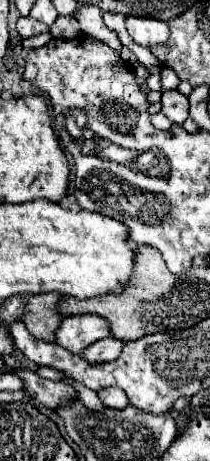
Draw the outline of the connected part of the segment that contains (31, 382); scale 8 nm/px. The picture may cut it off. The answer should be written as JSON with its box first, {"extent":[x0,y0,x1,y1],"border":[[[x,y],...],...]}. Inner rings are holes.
{"extent":[16,370,76,408],"border":[[[16,370],[22,378],[24,378],[24,386],[26,392],[40,404],[48,406],[48,408],[58,408],[58,404],[66,404],[66,400],[74,400],[76,390],[64,382],[56,382],[56,380],[46,380],[36,376],[36,372],[30,370]]]}

